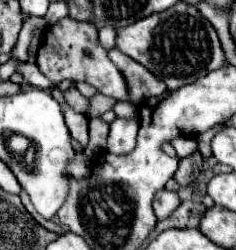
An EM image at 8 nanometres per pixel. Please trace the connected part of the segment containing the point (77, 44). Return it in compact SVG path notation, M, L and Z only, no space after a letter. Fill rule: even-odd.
M65 17L57 25L47 27L43 33L43 47L39 51L37 65L39 65L41 73L47 79L51 79L53 83L61 83L65 79L69 79L73 83L83 81L83 83L93 85L99 93L103 93L107 97L113 97L119 101L131 101L123 73L109 61L107 51L101 47L101 43L97 39L97 31L91 23L79 23L79 21ZM85 49L89 49L91 55L85 55Z

